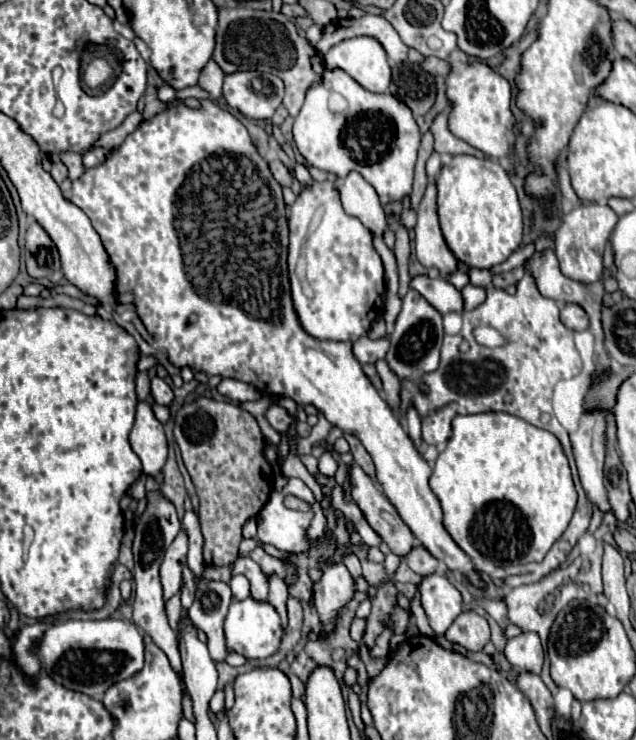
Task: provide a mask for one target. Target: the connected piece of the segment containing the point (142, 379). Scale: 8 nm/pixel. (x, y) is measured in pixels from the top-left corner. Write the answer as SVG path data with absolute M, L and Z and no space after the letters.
M146 371L138 373L138 377L136 377L136 397L138 397L138 401L146 401L150 397L150 379L148 379Z

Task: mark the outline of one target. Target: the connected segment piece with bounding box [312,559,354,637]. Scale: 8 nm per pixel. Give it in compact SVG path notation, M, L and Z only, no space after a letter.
M322 559L320 571L322 571L322 577L320 577L320 581L314 583L312 593L314 593L314 605L322 619L322 637L326 637L334 629L334 625L332 625L334 613L346 601L352 599L354 581L342 561L330 563L328 559Z

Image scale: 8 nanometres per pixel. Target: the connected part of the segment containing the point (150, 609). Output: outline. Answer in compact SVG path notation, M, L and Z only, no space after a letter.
M148 477L146 479L146 509L140 517L134 519L132 553L134 553L134 565L136 565L136 605L134 605L132 621L142 633L148 633L152 641L168 655L168 661L174 667L174 671L180 671L182 665L180 665L180 655L178 655L178 645L176 645L176 633L168 627L168 619L164 613L164 599L162 599L162 585L160 585L158 569L160 569L160 563L164 559L168 545L174 541L178 531L180 531L180 521L178 521L174 505L164 497L156 479Z

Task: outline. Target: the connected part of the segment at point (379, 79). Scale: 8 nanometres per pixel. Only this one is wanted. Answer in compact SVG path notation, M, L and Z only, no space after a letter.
M372 37L344 39L334 45L324 63L330 69L346 71L356 83L370 93L386 93L390 85L390 65L384 47Z

